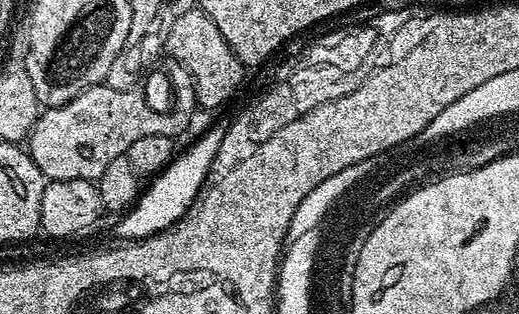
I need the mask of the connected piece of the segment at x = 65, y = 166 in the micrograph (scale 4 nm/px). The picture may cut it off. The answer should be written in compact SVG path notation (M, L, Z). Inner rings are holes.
M104 82L84 90L72 102L68 102L59 108L47 108L39 115L28 137L28 151L36 162L47 181L52 180L93 180L95 182L104 174L104 169L112 158L120 158L126 155L128 146L137 142L139 138L149 136L168 136L178 138L178 135L190 124L190 116L186 112L171 110L157 112L148 106L138 90L112 90Z

